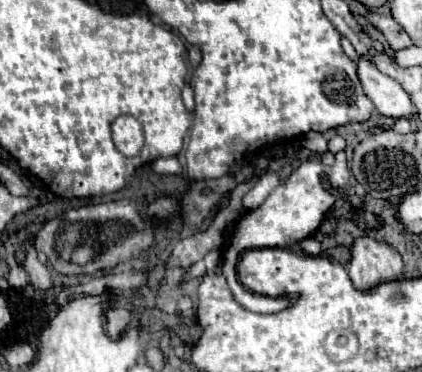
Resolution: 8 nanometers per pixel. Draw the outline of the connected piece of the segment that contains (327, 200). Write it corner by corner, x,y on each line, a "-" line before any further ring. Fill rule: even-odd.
345,152
335,154
333,166
325,166
321,160
307,160
299,166
299,170
295,174
289,176
287,182
277,186
259,208
245,212
231,226
227,248
221,258
221,270
223,270
223,276
227,278
227,284
235,296
235,300
241,306
245,306
251,312
273,314
273,312
291,305
292,301
285,296
276,298
259,296
259,294
247,290
241,282
237,282
237,276
235,276
237,258
241,256
241,252
251,250
251,248
275,248
275,246
285,248
285,246
295,246
295,244
303,242
305,238
313,236
319,230
325,212
333,206
333,202
337,198
343,198
343,194
349,188
349,182
351,182
351,170
347,166
-
323,176
329,180
329,188
323,186

